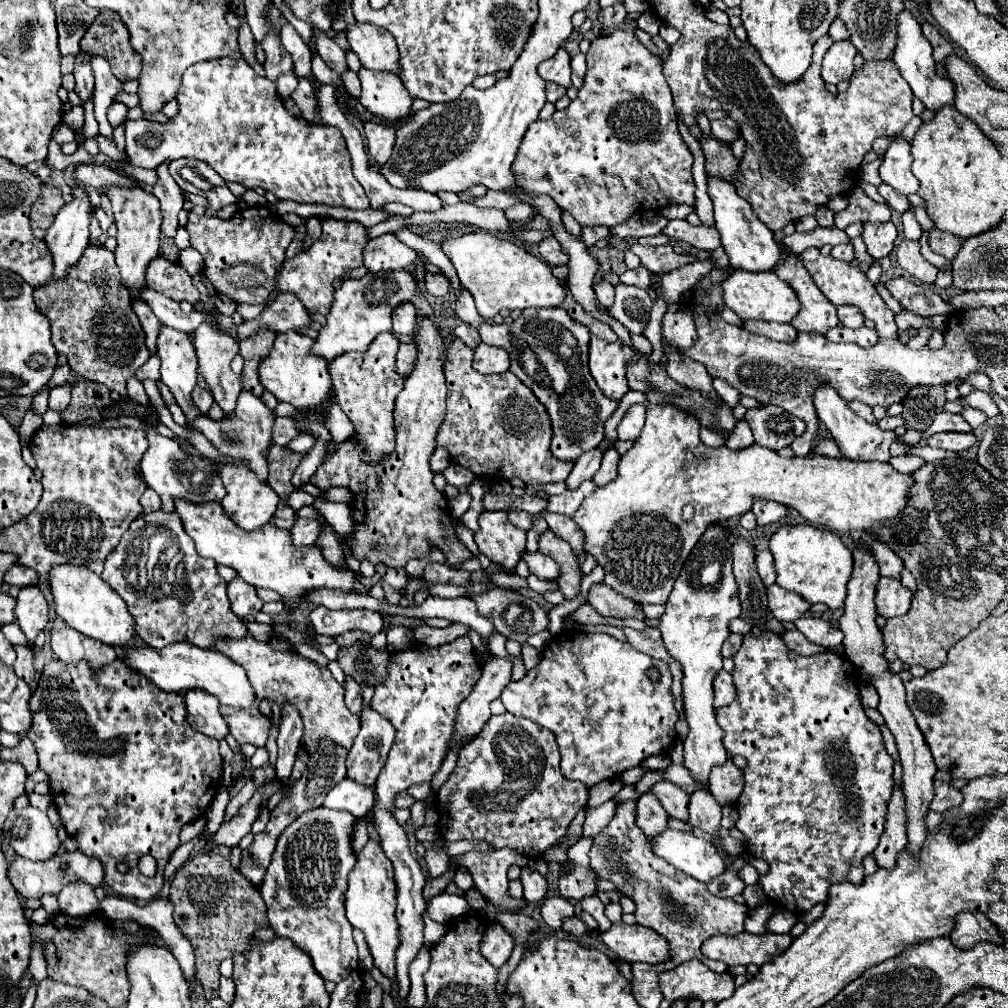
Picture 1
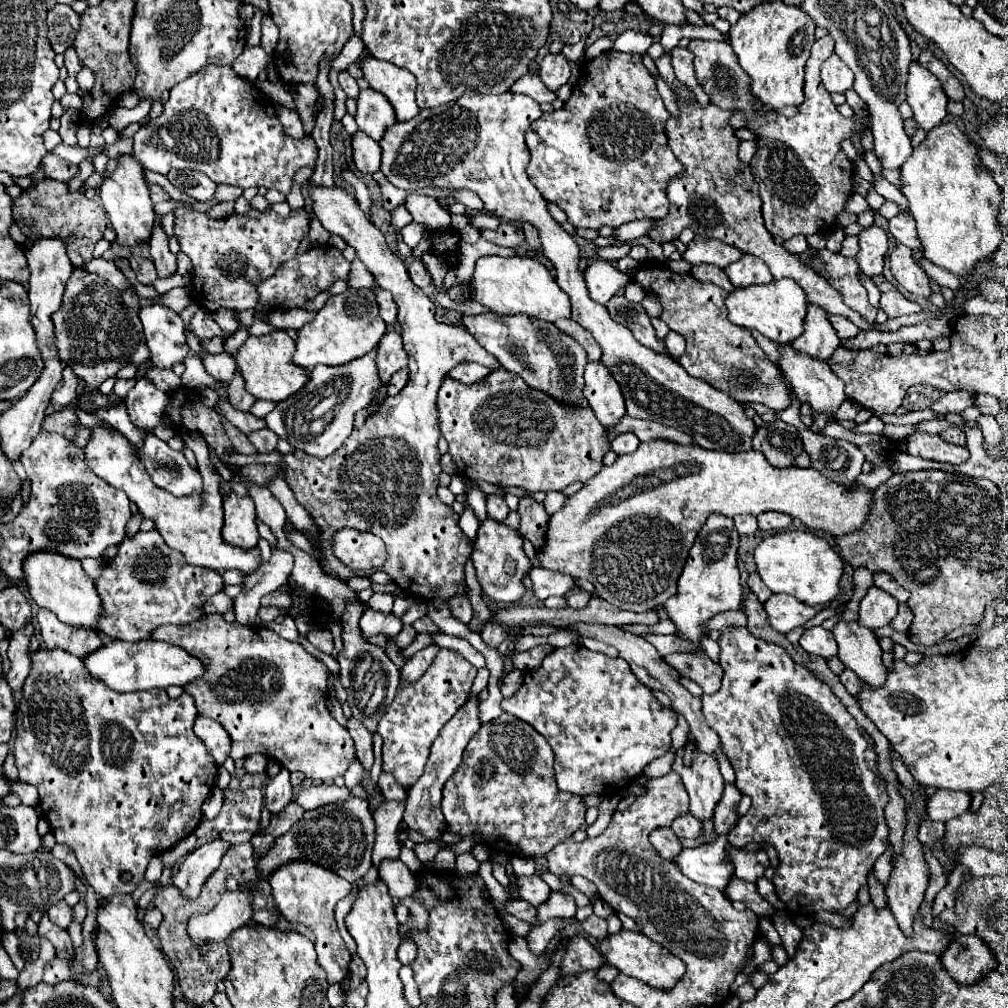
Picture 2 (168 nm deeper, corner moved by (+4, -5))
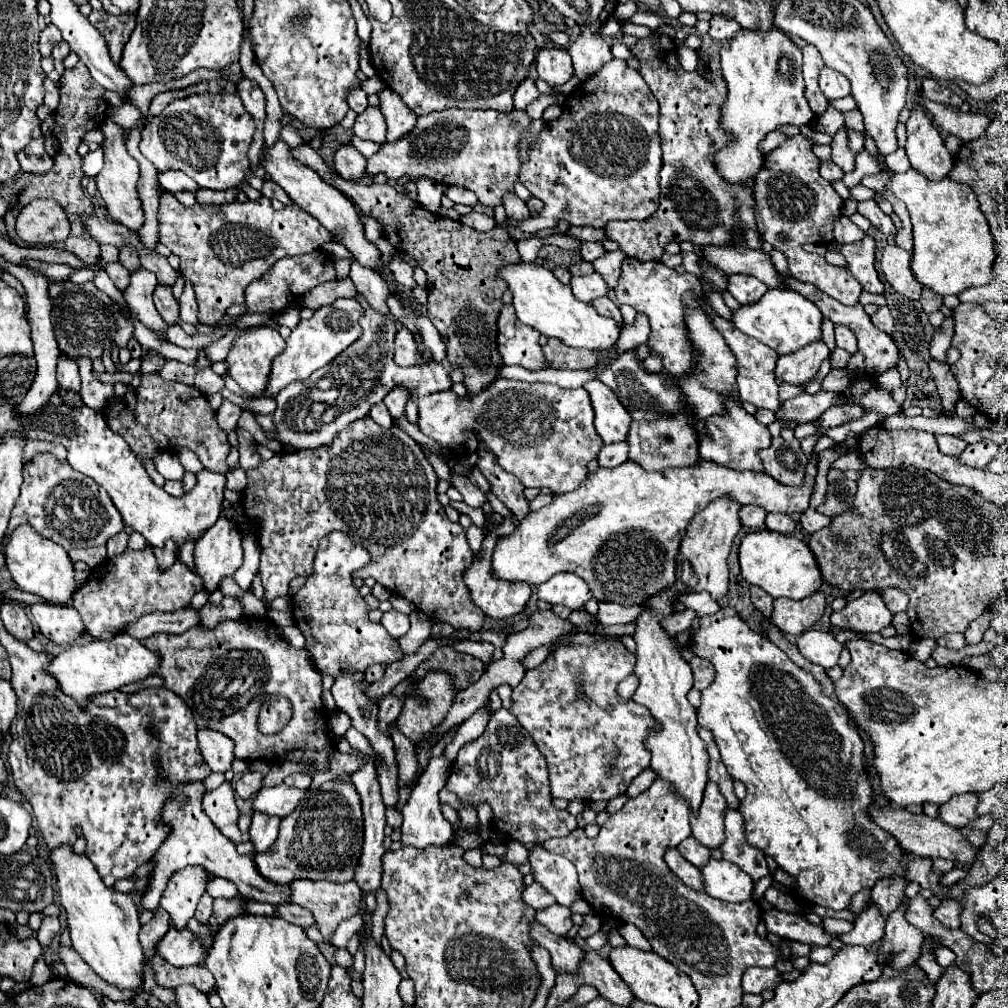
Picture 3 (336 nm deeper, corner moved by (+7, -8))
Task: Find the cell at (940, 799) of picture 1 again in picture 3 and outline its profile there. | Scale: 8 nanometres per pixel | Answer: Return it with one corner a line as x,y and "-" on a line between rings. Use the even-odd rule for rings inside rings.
977,794
953,796
947,804
939,806
939,818
955,828
963,828
969,822
977,820

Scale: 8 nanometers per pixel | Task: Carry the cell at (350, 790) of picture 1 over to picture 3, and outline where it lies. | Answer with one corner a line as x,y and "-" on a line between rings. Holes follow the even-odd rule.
285,784
281,786
273,786
273,788
261,788
255,794
253,800
253,810
267,814
267,816
287,816
293,812
293,808
297,806
297,802
305,796
305,790
297,790
297,788
289,788

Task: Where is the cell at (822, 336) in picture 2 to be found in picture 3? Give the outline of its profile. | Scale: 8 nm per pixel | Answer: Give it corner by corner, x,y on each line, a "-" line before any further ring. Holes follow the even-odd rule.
815,342
795,354
781,356
777,360
775,376
785,384
807,384
817,374
819,364
829,356
829,352
831,350
825,342

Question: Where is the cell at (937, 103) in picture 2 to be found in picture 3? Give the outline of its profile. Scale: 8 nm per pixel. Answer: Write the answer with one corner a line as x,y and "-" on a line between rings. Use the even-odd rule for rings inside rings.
917,96
919,108
911,112
907,120
907,144
905,152
911,162
911,168
917,170
927,180
941,180
953,168
953,158
947,152
937,128
931,124
923,110
923,102

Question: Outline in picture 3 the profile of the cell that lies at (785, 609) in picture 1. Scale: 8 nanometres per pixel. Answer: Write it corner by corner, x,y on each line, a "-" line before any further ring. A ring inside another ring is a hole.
819,590
799,602
793,602
789,598
777,598
773,606
775,608
771,620
775,622
775,626
785,634
799,636
825,614
827,596

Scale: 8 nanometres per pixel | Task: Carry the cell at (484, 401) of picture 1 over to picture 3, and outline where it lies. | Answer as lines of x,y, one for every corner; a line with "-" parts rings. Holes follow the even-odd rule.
499,378
473,398
457,400
457,396
451,390
445,390
421,396
417,400
417,406
419,406
417,426
425,436
433,438
437,444
453,450
455,454
461,454
465,444
463,430
469,428
471,432
475,432
477,440
485,442
487,448
495,452
501,468
515,474
521,480
521,484
527,488
549,488
555,494
575,490
587,476
587,464
595,460
595,456
603,448
603,442
593,426
593,408
585,388
567,390
555,384
529,384
529,382

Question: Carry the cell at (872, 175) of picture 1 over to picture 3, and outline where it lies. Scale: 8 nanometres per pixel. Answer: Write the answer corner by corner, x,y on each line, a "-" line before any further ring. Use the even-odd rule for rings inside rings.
913,168
905,174
893,174
889,190
905,202
913,224
913,258
911,272
919,284
939,296
955,294
971,286
985,286
995,280
993,274
993,236
989,224
979,210
975,192
967,184
957,184
949,178
929,182

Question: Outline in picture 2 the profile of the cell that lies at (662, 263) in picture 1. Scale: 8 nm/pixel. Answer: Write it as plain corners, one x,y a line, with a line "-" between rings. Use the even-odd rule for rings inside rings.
618,243
618,245
612,245
612,247
598,249
598,257
602,257
604,261
618,261
620,257
626,257
628,253
630,253
628,243

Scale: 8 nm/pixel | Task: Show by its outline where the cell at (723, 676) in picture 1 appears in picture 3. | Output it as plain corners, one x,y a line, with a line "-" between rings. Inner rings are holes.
693,656
693,658
689,660
689,664
691,664
693,676
695,676
693,688
697,688
699,692
705,690
705,688
713,682
713,678
715,678
715,668
713,668
713,664
709,664
709,660
703,660
703,658
697,658
697,656

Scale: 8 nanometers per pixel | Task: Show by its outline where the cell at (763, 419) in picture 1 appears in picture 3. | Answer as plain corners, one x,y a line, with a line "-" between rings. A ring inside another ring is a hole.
773,438
771,448
759,452
765,472
785,486
803,484
805,466
809,462
807,454
801,450
799,440
787,442
783,438

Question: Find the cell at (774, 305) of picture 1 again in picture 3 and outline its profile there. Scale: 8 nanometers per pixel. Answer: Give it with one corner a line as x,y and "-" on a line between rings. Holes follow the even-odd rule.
789,288
769,290
759,302
741,306
739,310
733,312
733,324
743,334
757,338
759,342
767,344
769,348
777,350
779,354
793,354
811,342
819,342
821,340
821,322
823,322
821,310
813,302
809,302
807,298
803,298
801,294
797,294
795,290
789,290

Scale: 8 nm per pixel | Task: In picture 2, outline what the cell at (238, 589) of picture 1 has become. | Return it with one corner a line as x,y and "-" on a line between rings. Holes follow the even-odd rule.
224,591
216,593
214,597
210,597
206,601
206,605
204,605
204,611
206,613
218,613
218,615
222,615
226,611
232,611
232,609
234,609
234,599
228,597

